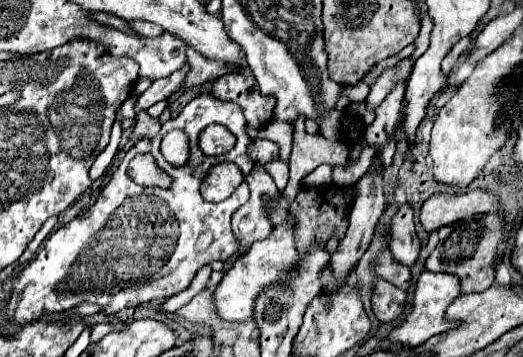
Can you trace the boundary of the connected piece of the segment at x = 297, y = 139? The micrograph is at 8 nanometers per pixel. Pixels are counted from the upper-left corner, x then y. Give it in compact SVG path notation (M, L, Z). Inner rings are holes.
M299 115L295 119L295 131L293 131L293 147L289 155L289 167L291 167L291 179L285 187L285 195L293 199L299 191L299 183L305 175L309 175L315 167L321 163L329 165L341 165L349 157L349 149L337 141L329 141L325 137L313 137L305 131L305 115Z

